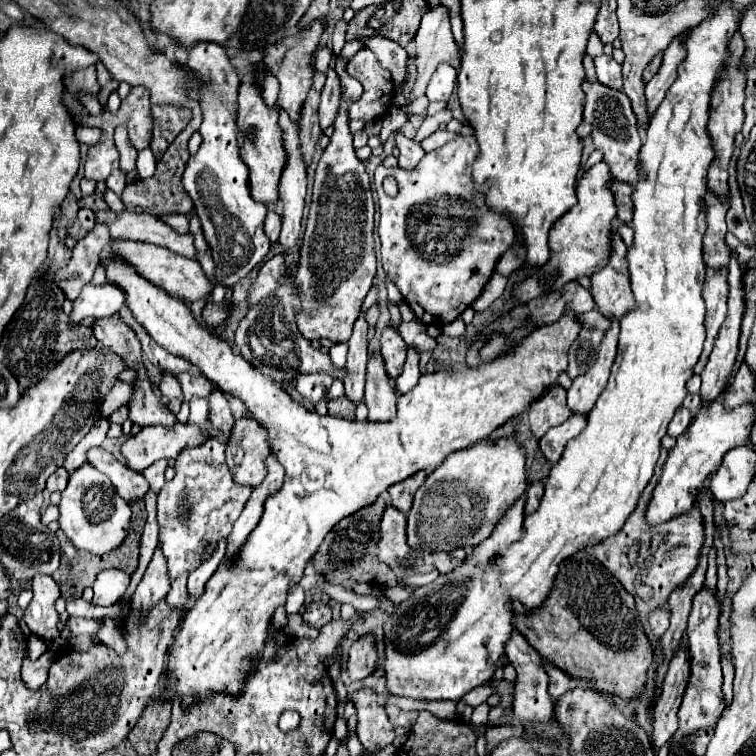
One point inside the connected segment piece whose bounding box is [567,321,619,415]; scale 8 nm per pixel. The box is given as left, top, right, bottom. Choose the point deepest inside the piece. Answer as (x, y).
(585, 390)

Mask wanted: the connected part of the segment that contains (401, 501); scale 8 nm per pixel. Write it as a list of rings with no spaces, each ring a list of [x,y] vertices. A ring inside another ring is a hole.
[[[415,473],[415,477],[407,477],[407,481],[401,481],[399,485],[391,485],[391,489],[389,489],[391,501],[389,503],[395,509],[399,509],[401,513],[407,513],[411,509],[413,495],[423,485],[423,481],[425,481],[425,473]]]

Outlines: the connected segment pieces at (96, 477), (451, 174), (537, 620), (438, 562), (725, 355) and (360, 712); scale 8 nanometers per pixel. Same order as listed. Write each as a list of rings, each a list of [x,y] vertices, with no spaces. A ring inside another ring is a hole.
[[[85,463],[71,473],[67,489],[61,493],[59,513],[61,529],[77,549],[85,549],[93,555],[105,555],[117,549],[127,537],[131,507],[115,493],[111,481],[107,481],[107,475]]]
[[[457,137],[447,145],[427,153],[415,169],[405,171],[399,167],[379,165],[375,171],[375,189],[379,195],[379,239],[381,239],[381,261],[387,277],[399,287],[403,299],[413,309],[415,317],[425,325],[447,325],[455,321],[471,303],[481,295],[487,285],[499,257],[515,243],[515,231],[507,217],[495,217],[487,213],[483,197],[471,189],[471,165],[479,153],[475,139]],[[393,177],[397,181],[397,195],[389,197],[383,191],[383,179]]]
[[[587,551],[563,561],[547,605],[535,617],[519,617],[517,631],[543,659],[575,679],[589,681],[597,691],[621,699],[637,699],[643,693],[653,645],[643,631],[633,595]]]
[[[433,553],[433,561],[435,561],[435,567],[439,569],[439,573],[447,573],[447,571],[455,569],[457,565],[461,565],[461,561],[451,557],[449,553]]]
[[[733,255],[731,257],[731,263],[727,265],[729,269],[729,287],[731,287],[731,293],[729,293],[729,313],[727,313],[727,319],[723,321],[721,329],[719,329],[719,335],[715,339],[715,347],[713,347],[713,353],[709,357],[709,363],[705,365],[703,373],[701,373],[701,405],[707,407],[711,405],[725,389],[727,385],[727,377],[731,375],[731,369],[733,369],[733,363],[735,363],[735,355],[737,355],[737,343],[739,343],[739,327],[741,327],[741,319],[743,319],[743,269],[739,263],[737,263],[737,257]]]
[[[359,689],[349,695],[349,701],[357,709],[357,737],[365,749],[379,751],[393,743],[395,729],[373,689]]]

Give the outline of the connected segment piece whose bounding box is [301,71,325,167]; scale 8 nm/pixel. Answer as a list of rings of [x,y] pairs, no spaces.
[[[315,71],[315,77],[313,77],[313,87],[307,95],[307,101],[301,109],[301,153],[303,153],[303,161],[305,161],[305,167],[311,165],[311,159],[313,159],[313,153],[315,153],[315,145],[321,137],[321,127],[319,127],[319,117],[317,117],[317,107],[319,107],[319,95],[321,95],[321,89],[323,89],[323,83],[325,83],[325,73],[319,73]]]

